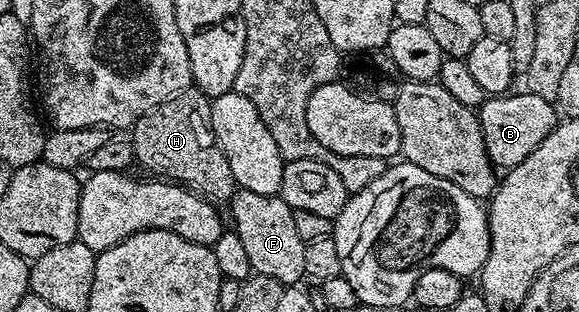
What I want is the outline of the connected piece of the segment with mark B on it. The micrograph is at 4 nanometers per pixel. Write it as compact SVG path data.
M529 92L514 93L487 97L476 110L484 138L484 148L491 163L498 168L515 166L528 156L532 156L532 152L536 152L536 148L540 148L540 144L548 140L548 136L560 121L555 103L544 100L544 96L536 96Z

